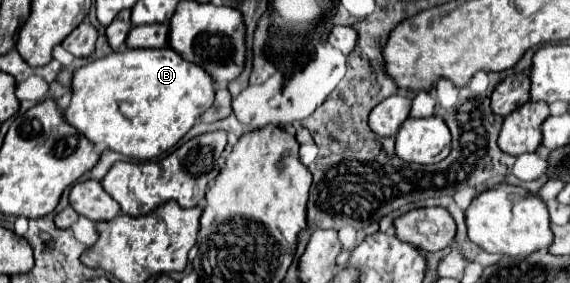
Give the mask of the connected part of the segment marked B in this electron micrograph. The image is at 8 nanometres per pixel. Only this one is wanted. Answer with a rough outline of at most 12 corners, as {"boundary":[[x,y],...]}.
{"boundary":[[171,47],[73,75],[65,119],[97,149],[149,161],[213,105]]}

